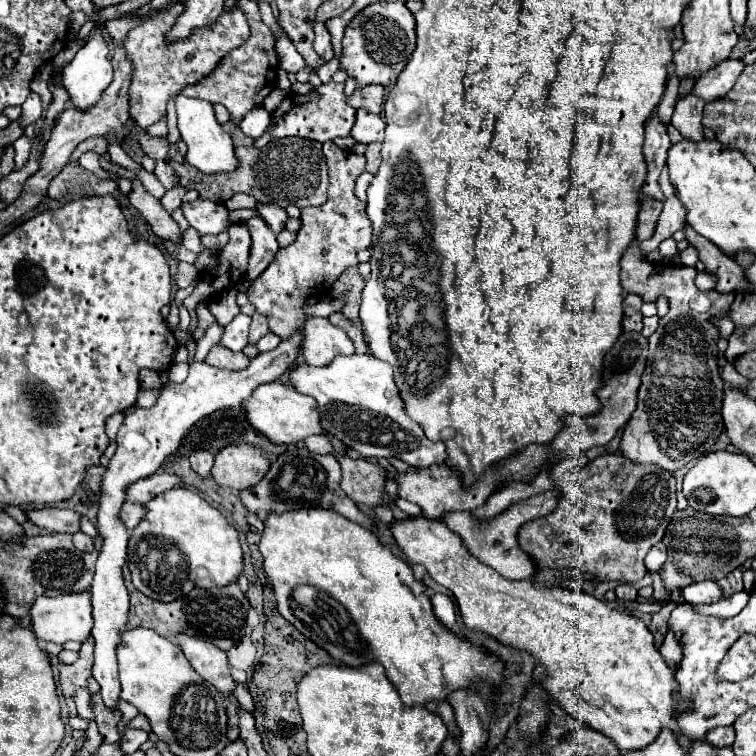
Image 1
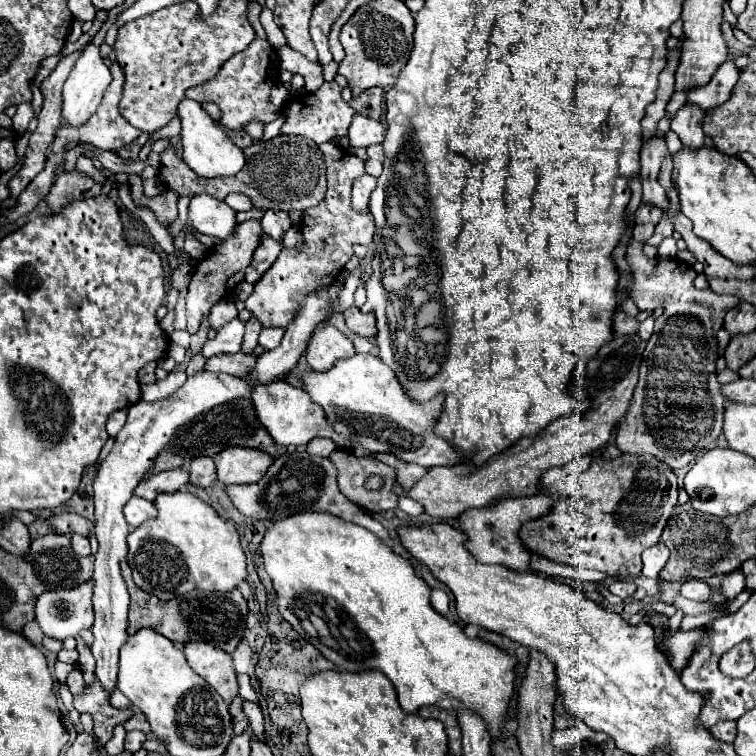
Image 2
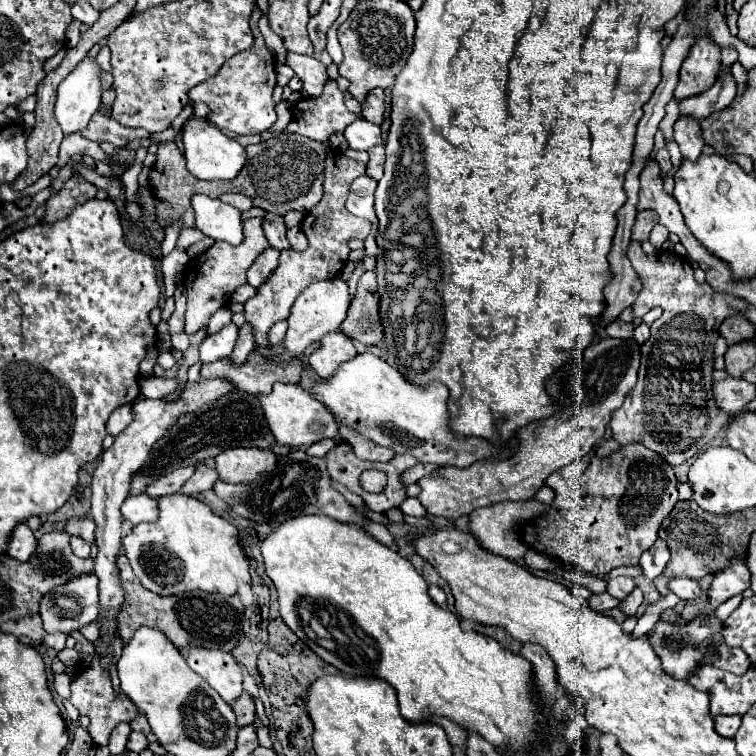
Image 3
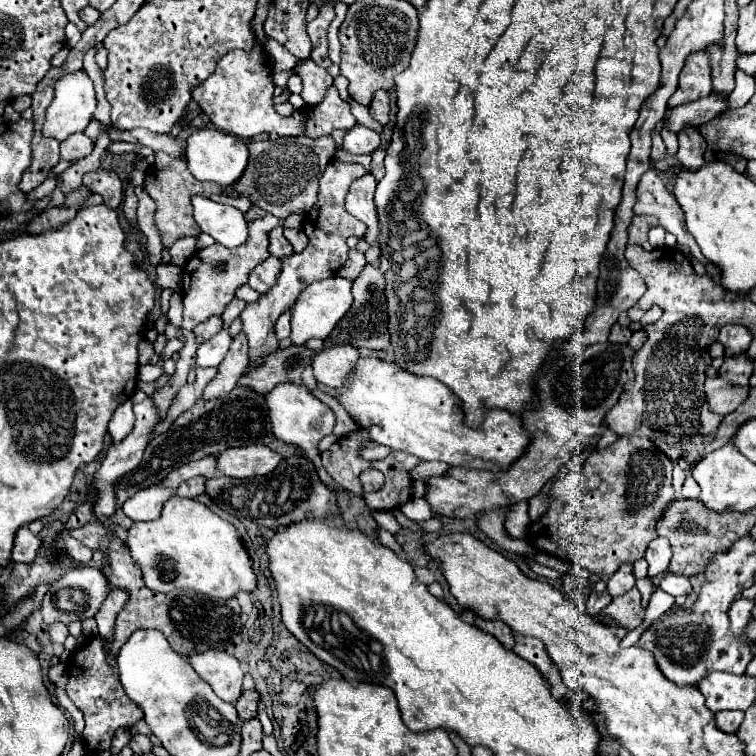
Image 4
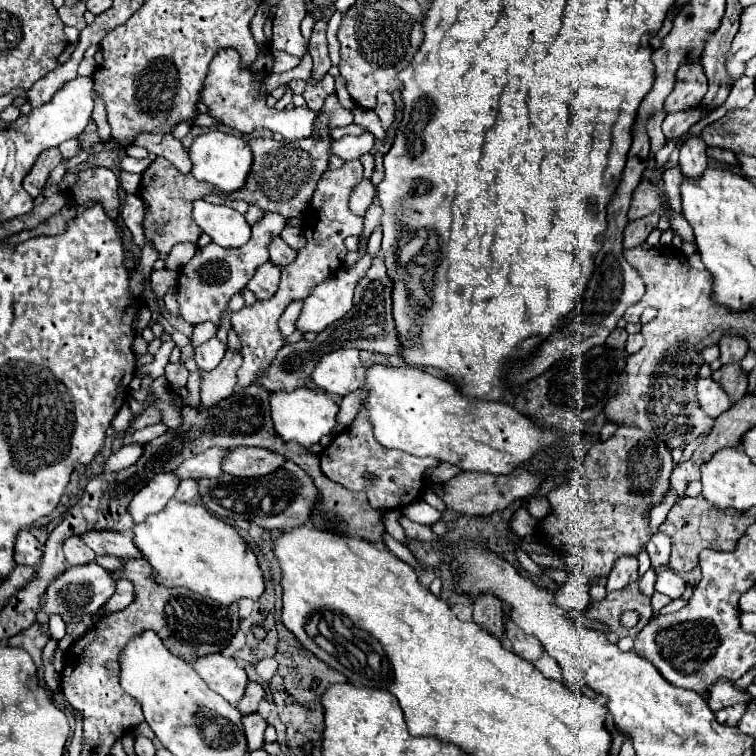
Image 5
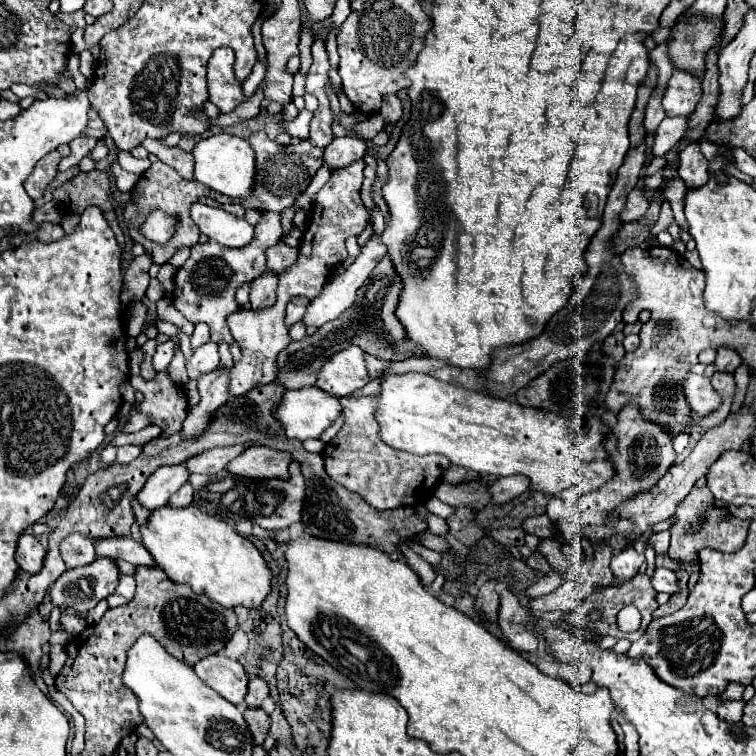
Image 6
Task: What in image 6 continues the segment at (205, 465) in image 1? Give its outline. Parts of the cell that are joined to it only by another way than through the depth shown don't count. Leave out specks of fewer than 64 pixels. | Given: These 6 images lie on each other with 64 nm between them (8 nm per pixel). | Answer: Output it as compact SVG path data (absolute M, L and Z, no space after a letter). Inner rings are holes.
M186 482L172 498L170 498L170 504L176 506L176 508L184 508L184 506L190 506L192 504L192 494L194 494L194 488L190 482Z

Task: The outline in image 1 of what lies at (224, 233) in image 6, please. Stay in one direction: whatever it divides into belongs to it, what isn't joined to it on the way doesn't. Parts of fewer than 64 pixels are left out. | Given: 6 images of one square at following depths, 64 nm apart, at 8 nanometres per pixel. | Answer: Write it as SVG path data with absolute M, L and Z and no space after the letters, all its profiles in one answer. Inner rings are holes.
M194 200L194 202L184 202L182 206L182 214L188 220L188 224L192 228L196 228L202 236L204 234L220 234L226 230L226 226L230 226L230 218L228 218L228 208L224 204L216 204L210 200Z

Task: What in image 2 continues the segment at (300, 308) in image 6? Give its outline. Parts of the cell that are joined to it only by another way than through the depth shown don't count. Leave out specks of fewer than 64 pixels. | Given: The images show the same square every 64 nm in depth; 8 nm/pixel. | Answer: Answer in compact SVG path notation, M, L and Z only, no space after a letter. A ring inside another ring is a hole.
M264 328L260 332L260 346L264 350L274 350L280 344L282 336L284 336L284 330L282 328Z

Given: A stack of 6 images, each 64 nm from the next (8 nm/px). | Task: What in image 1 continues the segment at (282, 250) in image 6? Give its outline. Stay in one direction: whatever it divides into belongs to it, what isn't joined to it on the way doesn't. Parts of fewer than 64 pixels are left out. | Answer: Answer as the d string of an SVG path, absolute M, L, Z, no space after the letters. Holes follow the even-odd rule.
M258 204L258 214L272 226L272 230L278 234L280 230L284 230L284 224L286 224L286 210L284 208L274 208L272 204Z

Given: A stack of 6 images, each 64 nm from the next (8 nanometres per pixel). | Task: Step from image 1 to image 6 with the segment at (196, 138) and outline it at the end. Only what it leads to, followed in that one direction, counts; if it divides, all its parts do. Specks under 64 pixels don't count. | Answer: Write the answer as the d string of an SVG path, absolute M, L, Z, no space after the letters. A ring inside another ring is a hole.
M214 134L208 138L202 138L194 150L194 178L212 190L226 194L230 198L244 198L252 190L252 180L254 180L254 150L252 146L230 134Z

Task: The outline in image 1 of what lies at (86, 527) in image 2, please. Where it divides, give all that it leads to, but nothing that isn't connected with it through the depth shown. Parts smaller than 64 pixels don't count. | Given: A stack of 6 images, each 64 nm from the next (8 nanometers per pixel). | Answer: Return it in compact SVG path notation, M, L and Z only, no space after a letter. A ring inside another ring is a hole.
M38 508L26 510L26 516L32 524L48 530L48 532L66 532L76 534L80 530L80 514L74 510L58 510L58 508Z

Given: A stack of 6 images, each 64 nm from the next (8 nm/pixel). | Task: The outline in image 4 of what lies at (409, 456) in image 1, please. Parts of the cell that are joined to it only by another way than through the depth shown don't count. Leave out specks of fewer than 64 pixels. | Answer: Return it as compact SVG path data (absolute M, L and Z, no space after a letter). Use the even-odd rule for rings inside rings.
M374 356L360 358L352 372L346 376L344 386L336 388L336 400L342 408L350 414L350 418L364 430L368 430L370 438L378 444L390 446L392 450L408 452L420 460L440 460L450 466L464 466L464 468L490 468L506 470L518 456L522 456L524 448L528 446L528 434L522 430L520 418L512 416L506 410L488 410L486 420L480 430L470 430L462 424L462 412L458 410L458 398L436 378L430 376L414 376L404 372L400 366L392 362L378 360Z

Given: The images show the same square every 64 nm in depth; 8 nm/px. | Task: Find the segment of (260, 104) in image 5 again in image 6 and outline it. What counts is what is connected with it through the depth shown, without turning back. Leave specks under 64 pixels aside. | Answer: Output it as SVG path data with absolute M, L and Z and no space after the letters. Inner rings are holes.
M218 48L208 62L208 100L218 106L220 114L236 110L246 100L242 82L234 76L232 48ZM302 110L302 114L298 114L294 120L286 120L284 114L274 114L276 120L280 122L280 126L284 128L284 132L294 138L294 140L304 140L310 136L310 120L312 120L312 112L310 110Z

